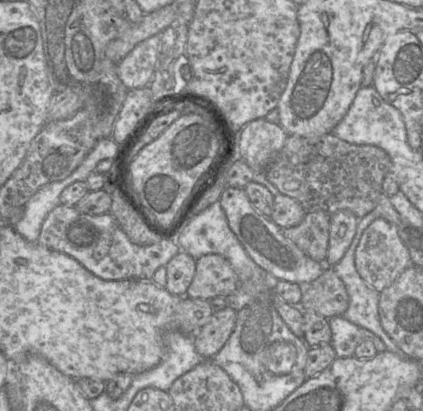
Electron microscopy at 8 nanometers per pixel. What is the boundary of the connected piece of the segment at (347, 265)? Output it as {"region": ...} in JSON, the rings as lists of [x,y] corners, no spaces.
{"region":[[[373,210],[371,213],[365,215],[358,221],[357,231],[352,240],[351,245],[349,246],[348,250],[346,251],[342,259],[333,266],[333,270],[344,283],[349,296],[349,306],[342,315],[342,317],[362,328],[365,328],[373,332],[383,341],[388,351],[393,352],[399,356],[406,356],[402,352],[402,350],[397,346],[397,344],[390,338],[390,336],[384,331],[381,325],[378,312],[380,292],[375,290],[361,278],[355,266],[355,250],[360,241],[360,238],[364,230],[366,230],[369,227],[369,225],[372,222],[374,222],[378,217],[378,214]]]}

